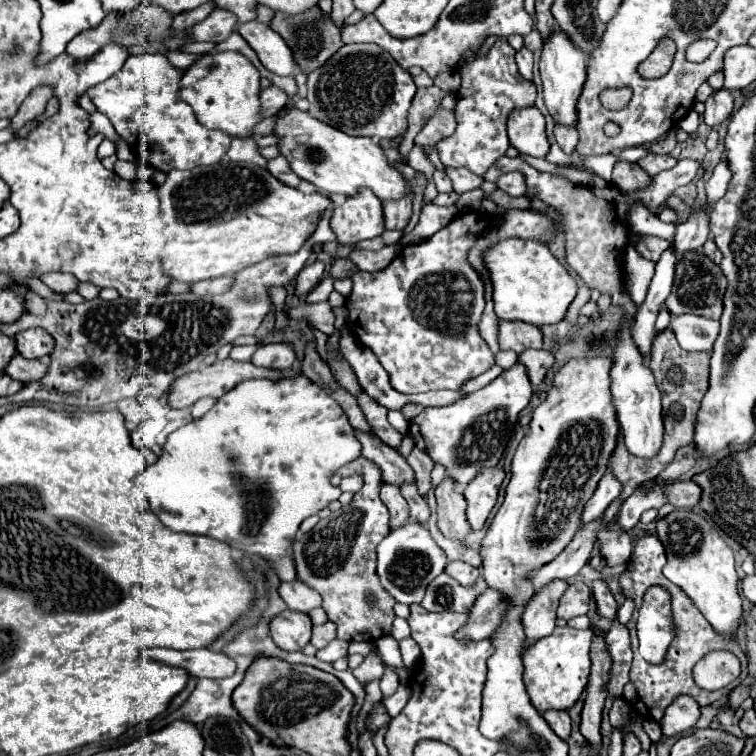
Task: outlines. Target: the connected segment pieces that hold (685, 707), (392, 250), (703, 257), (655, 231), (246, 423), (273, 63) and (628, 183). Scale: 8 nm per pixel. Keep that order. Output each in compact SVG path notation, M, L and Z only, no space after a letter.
M680 695L666 709L664 719L660 721L662 733L672 737L688 733L694 729L696 721L700 719L700 705L688 695Z
M396 243L396 245L388 245L388 247L384 247L382 251L376 251L376 253L366 251L366 253L362 253L362 255L352 249L348 257L356 263L356 267L358 267L359 270L374 273L374 271L386 269L394 257L396 257L396 253L400 253L400 245L398 245L398 243Z
M694 249L690 253L682 253L682 257L676 263L676 277L674 277L674 287L670 297L666 299L666 307L672 311L672 315L684 315L684 313L694 313L702 315L708 319L720 319L724 303L722 297L726 293L726 277L722 269L702 251Z
M636 201L628 207L628 215L626 215L628 227L634 233L646 233L646 235L656 235L662 239L672 239L674 237L674 229L676 225L672 223L664 223L658 219L658 215L650 213L642 201Z
M296 377L296 379L280 379L280 381L270 381L270 379L246 379L242 383L238 383L234 389L230 389L226 395L222 395L216 405L200 419L194 419L192 423L180 427L178 431L174 431L172 435L168 435L168 441L164 445L164 451L160 455L160 459L144 469L144 473L140 475L140 485L144 489L144 493L150 499L152 511L158 515L158 519L172 531L178 533L192 533L192 535L206 535L212 539L218 539L222 543L228 543L230 547L246 551L246 553L254 553L254 555L262 555L266 559L270 559L276 567L276 573L280 577L280 581L294 581L296 571L294 571L294 563L292 563L292 555L290 555L290 547L294 543L294 535L300 527L300 523L310 517L316 515L320 509L328 507L330 501L340 497L340 487L334 487L330 483L330 477L346 463L358 459L362 455L362 445L360 441L354 437L354 429L348 423L348 417L344 413L344 409L318 385L314 385L308 377Z
M250 21L238 27L238 33L248 41L248 45L258 53L262 65L274 75L294 75L298 71L298 63L294 63L294 55L288 45L274 33L268 25L258 21Z
M616 163L614 165L614 171L612 171L612 183L616 183L616 187L620 191L626 191L626 193L632 193L632 191L642 191L646 189L652 179L650 175L640 169L638 163Z

